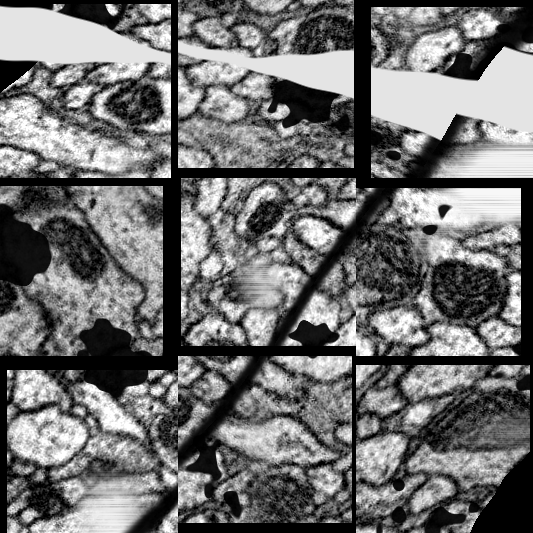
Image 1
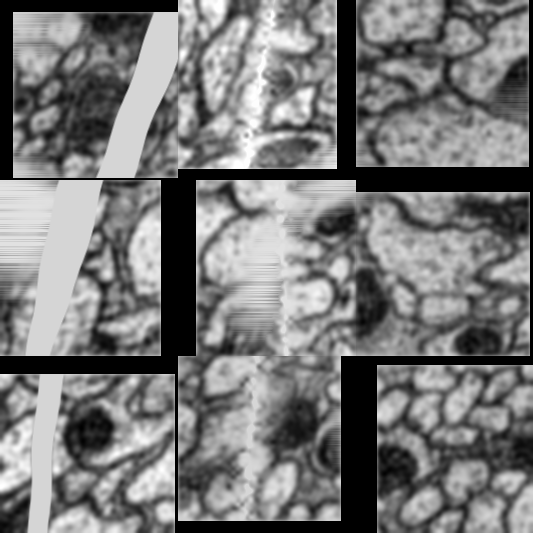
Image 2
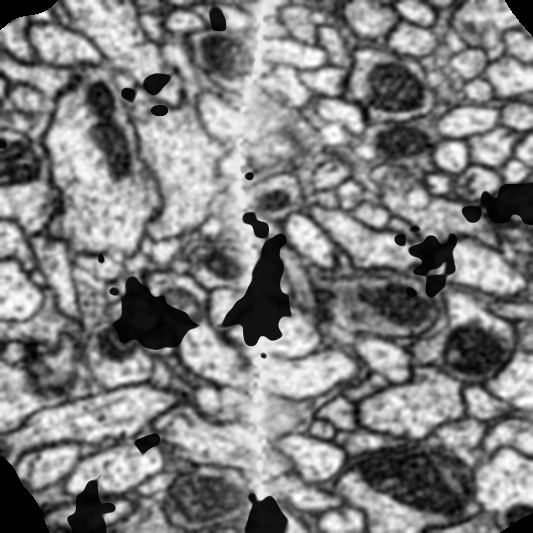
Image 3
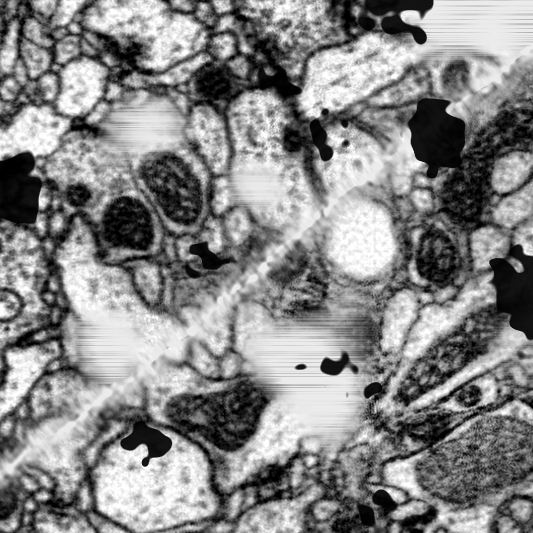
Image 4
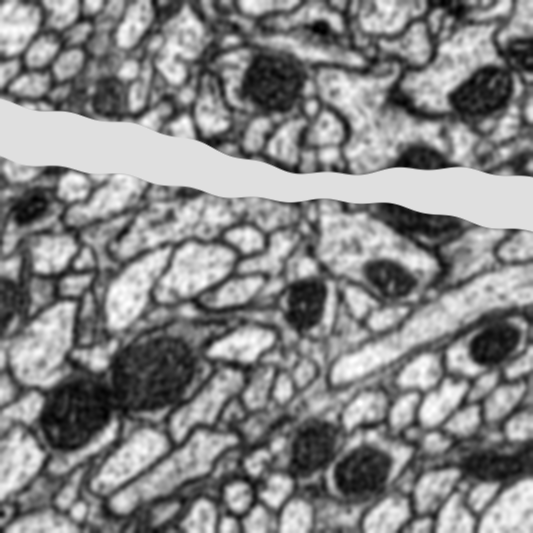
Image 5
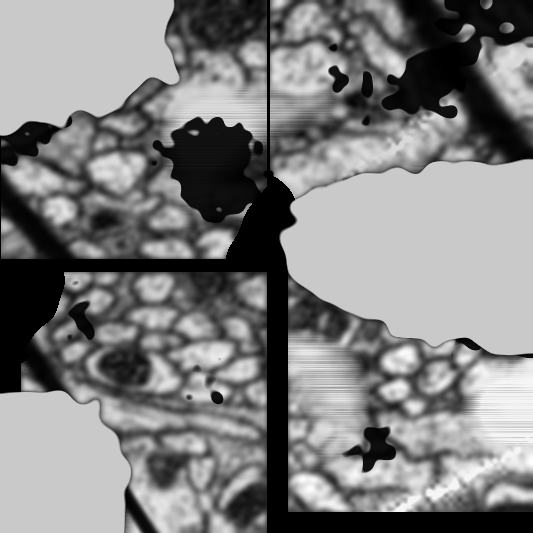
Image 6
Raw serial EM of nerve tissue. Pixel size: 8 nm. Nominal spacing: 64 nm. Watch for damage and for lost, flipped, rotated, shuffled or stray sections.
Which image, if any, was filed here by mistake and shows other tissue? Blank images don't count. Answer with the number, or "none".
4

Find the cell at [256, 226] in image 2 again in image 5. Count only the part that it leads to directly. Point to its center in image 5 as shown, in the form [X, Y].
[197, 266]

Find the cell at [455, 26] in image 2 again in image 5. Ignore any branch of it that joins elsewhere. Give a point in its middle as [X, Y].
[417, 48]

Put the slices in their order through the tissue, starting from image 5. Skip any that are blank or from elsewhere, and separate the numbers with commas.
5, 6, 1, 3, 2

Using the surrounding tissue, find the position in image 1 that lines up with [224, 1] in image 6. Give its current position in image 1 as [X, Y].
[462, 278]

